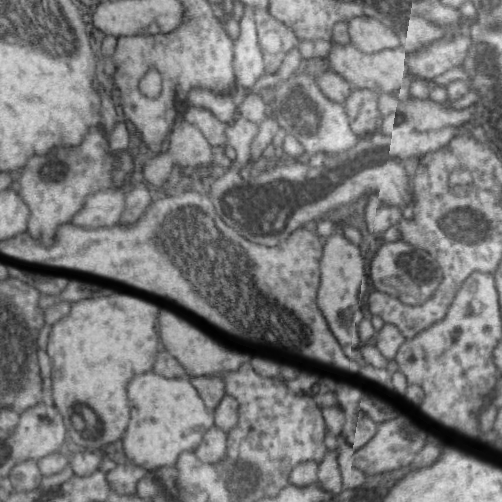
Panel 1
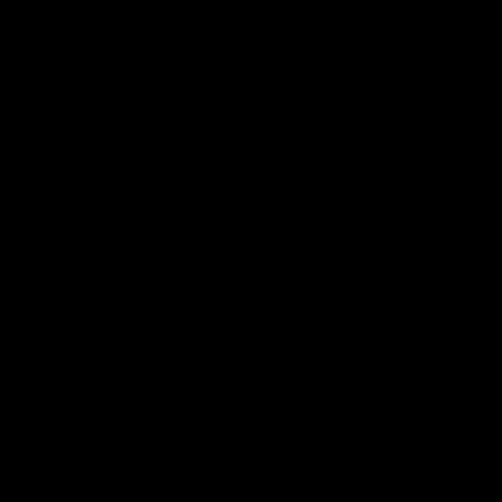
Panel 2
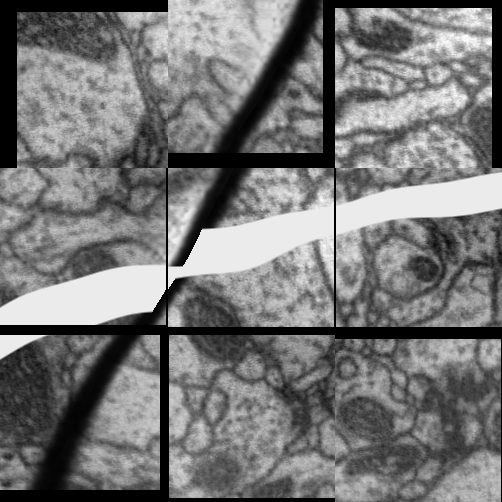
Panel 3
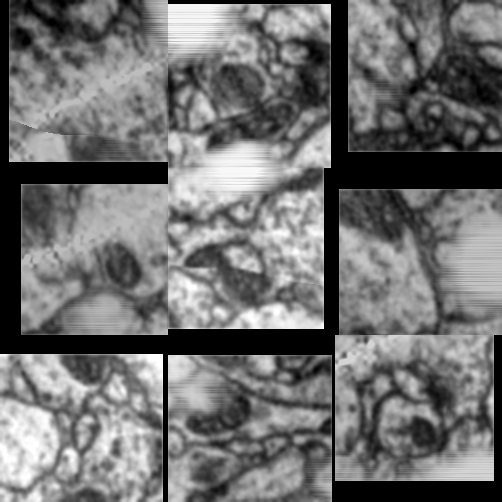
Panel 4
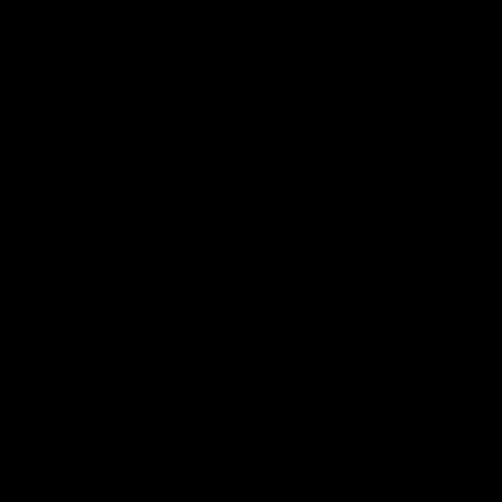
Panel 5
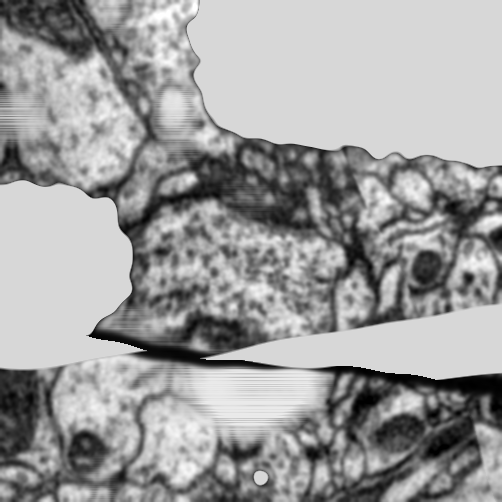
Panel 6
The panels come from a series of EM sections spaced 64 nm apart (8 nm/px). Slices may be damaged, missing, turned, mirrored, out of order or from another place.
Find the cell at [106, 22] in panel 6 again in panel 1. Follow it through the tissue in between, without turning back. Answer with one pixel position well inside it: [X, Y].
[159, 14]

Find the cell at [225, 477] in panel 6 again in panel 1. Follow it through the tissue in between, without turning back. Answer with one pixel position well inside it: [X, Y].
[213, 448]

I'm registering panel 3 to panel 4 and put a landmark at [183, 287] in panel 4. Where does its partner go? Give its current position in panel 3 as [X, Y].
[26, 274]

